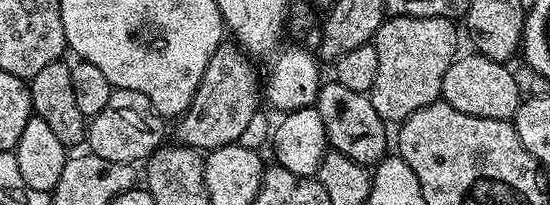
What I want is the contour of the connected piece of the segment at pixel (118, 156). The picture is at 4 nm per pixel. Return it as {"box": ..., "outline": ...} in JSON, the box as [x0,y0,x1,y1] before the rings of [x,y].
{"box":[86,88,165,166],"outline":[[[117,88],[110,94],[110,102],[106,102],[106,107],[97,116],[91,117],[86,128],[86,148],[98,158],[136,166],[146,161],[165,143],[164,124],[165,117],[154,110],[146,94],[138,94],[138,90]]]}

